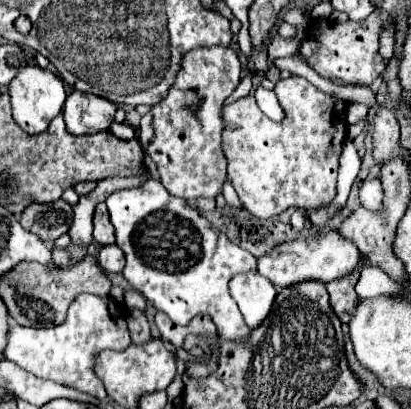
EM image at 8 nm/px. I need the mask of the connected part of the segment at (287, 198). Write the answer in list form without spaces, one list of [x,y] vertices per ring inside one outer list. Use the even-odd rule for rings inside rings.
[[[302,77],[280,79],[276,83],[276,97],[286,111],[282,123],[270,121],[260,109],[254,97],[242,97],[232,105],[222,107],[224,131],[222,131],[222,151],[228,161],[228,179],[232,181],[242,205],[258,219],[270,219],[286,211],[288,207],[314,209],[324,203],[330,203],[336,195],[336,169],[338,157],[342,153],[342,143],[346,137],[346,119],[344,101],[324,95],[318,87],[308,83]]]

